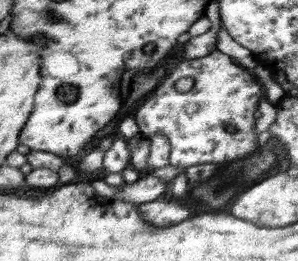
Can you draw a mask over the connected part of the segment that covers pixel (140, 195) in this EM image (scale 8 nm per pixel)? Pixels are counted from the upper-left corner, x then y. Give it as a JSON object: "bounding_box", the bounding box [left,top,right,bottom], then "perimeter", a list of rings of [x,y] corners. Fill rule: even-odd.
{"bounding_box":[91,175,166,204],"perimeter":[[[152,175],[140,177],[132,184],[124,183],[116,187],[106,184],[104,180],[94,180],[91,184],[103,196],[114,197],[114,199],[133,204],[154,201],[162,197],[166,191],[166,182]]]}

